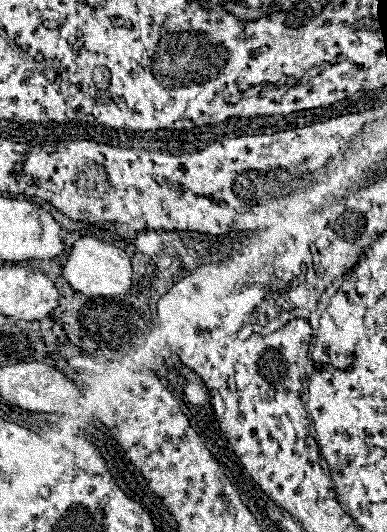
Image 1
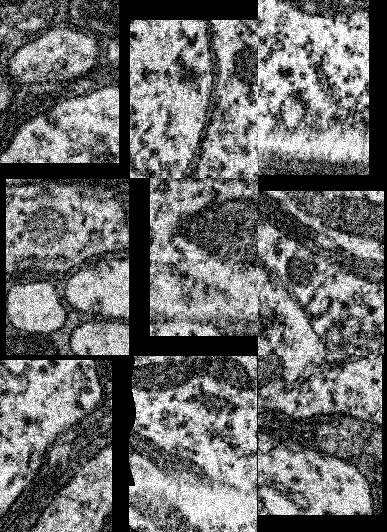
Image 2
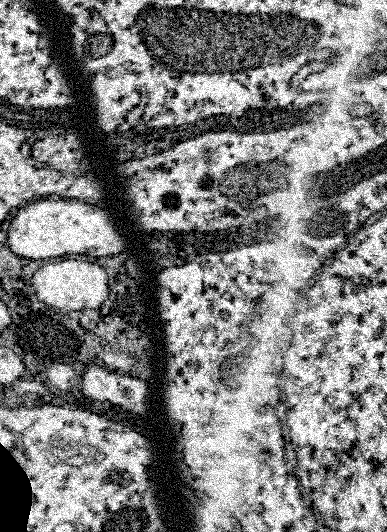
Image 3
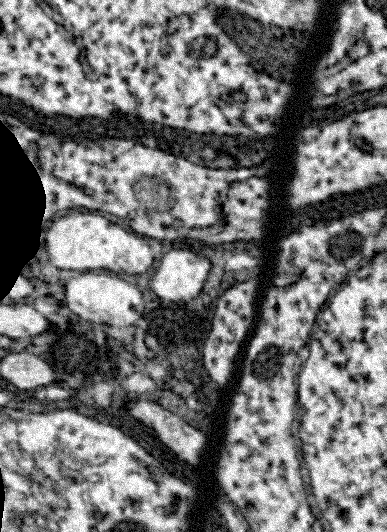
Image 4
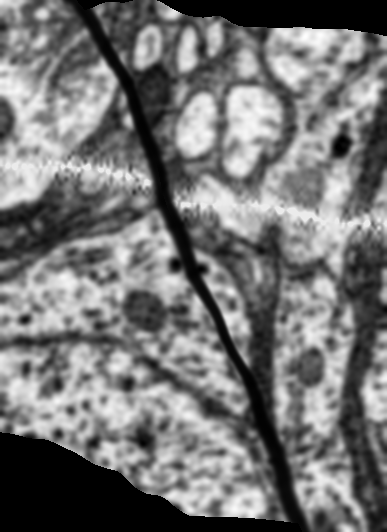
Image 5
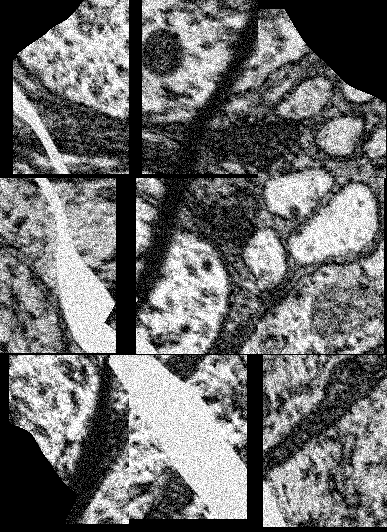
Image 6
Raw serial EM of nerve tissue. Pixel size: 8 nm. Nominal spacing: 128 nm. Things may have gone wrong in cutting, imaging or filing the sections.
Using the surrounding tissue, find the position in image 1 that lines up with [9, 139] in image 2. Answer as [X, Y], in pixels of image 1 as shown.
[114, 445]

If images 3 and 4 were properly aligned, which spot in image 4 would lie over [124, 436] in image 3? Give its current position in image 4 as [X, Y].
[124, 454]

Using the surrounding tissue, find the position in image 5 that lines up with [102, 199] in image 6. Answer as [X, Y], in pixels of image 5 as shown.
[68, 266]

